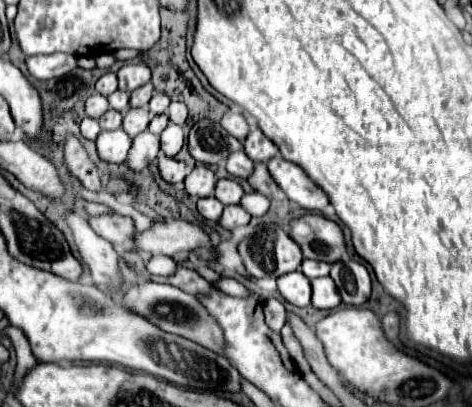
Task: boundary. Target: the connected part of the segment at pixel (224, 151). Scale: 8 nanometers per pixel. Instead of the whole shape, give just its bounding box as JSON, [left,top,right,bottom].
[189,119,231,165]

